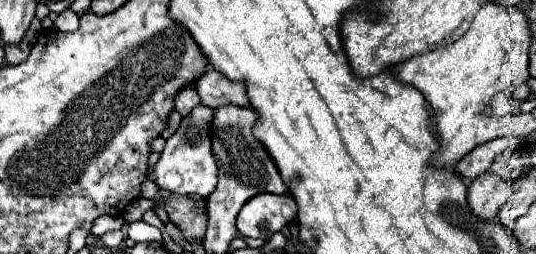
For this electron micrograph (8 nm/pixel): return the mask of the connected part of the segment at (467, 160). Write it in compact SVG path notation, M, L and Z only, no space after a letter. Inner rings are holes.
M499 137L493 141L487 141L483 145L479 145L477 149L473 149L469 155L465 155L457 165L455 165L455 173L461 175L463 179L473 181L477 175L489 171L493 159L503 153L505 149L511 149L513 145L519 145L517 139L513 137Z

